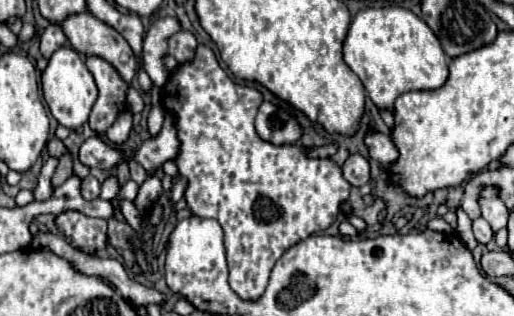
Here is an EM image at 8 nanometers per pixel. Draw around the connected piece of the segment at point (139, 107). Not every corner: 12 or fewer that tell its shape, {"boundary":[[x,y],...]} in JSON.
{"boundary":[[129,85],[127,105],[133,113],[143,111],[143,97]]}

